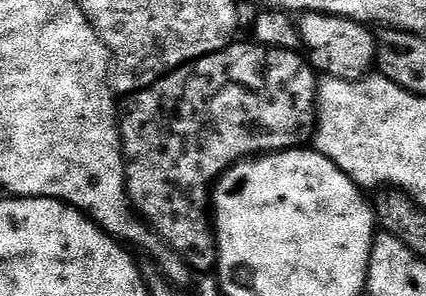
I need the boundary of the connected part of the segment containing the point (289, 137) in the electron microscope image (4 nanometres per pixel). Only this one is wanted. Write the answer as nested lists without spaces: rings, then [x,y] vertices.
[[[233,41],[220,51],[204,55],[201,59],[193,59],[191,63],[183,63],[175,71],[169,71],[157,83],[151,83],[125,98],[122,110],[118,115],[120,129],[120,145],[124,152],[124,184],[128,187],[128,199],[136,214],[159,235],[160,240],[171,251],[181,255],[196,273],[212,273],[216,269],[216,249],[214,246],[214,223],[210,218],[210,188],[228,168],[240,162],[241,159],[250,159],[258,155],[271,155],[274,151],[291,151],[299,148],[304,139],[304,134],[309,134],[314,123],[316,113],[316,93],[318,90],[318,75],[311,62],[299,50],[287,51],[262,47],[255,41],[239,43]]]

